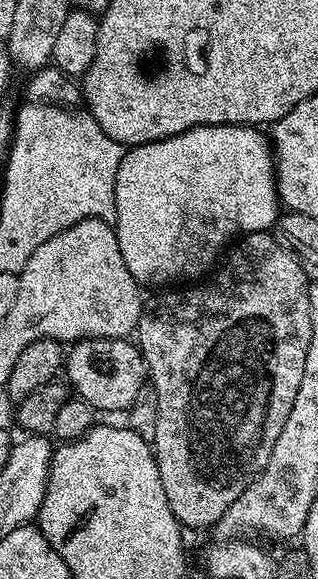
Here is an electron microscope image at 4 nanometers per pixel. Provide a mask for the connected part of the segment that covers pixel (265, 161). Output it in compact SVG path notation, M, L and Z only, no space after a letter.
M204 124L198 128L188 128L185 132L168 136L162 140L138 144L126 151L115 178L115 206L117 207L115 231L119 242L119 250L123 254L123 262L127 262L127 270L131 270L131 274L136 278L138 284L142 286L148 286L148 284L173 286L176 285L173 284L176 280L185 280L181 282L196 281L206 275L204 272L209 267L211 267L210 269L214 267L213 259L220 254L221 247L229 239L231 239L230 241L234 239L233 232L237 232L236 234L263 232L272 229L273 225L277 223L279 197L277 195L275 157L271 151L270 141L266 137L264 140L257 132L260 131L248 124Z

